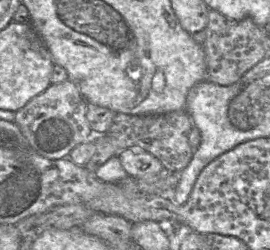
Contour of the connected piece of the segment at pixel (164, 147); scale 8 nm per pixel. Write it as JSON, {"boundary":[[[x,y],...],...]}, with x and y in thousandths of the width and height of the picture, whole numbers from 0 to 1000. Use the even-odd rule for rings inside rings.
{"boundary":[[[689,440],[574,460],[426,456],[419,492],[393,536],[441,600],[470,592],[530,596],[574,624],[622,688],[663,692],[704,652],[719,596],[696,544],[715,488]]]}

